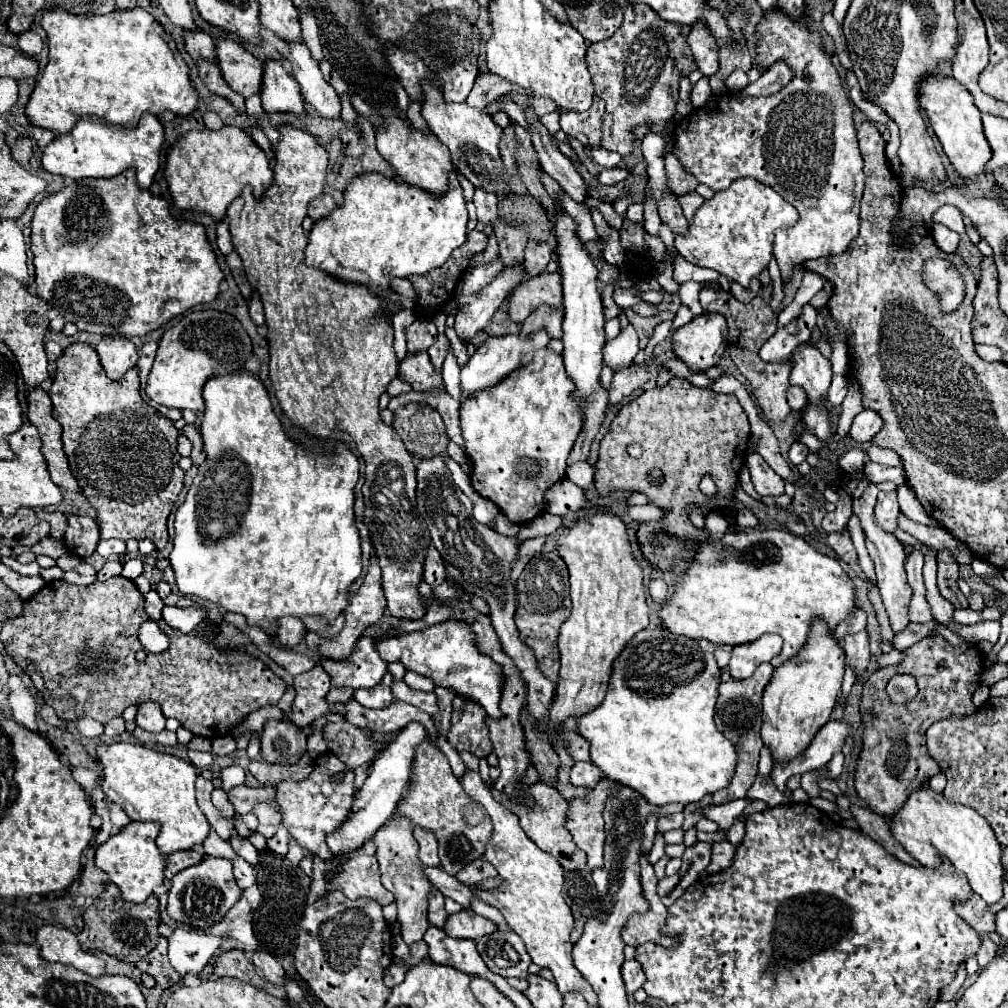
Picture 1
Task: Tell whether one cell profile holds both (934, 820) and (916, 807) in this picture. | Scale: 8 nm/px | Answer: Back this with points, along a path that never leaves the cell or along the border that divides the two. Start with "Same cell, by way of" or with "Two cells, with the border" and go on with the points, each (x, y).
Same cell, by way of (931, 816)

